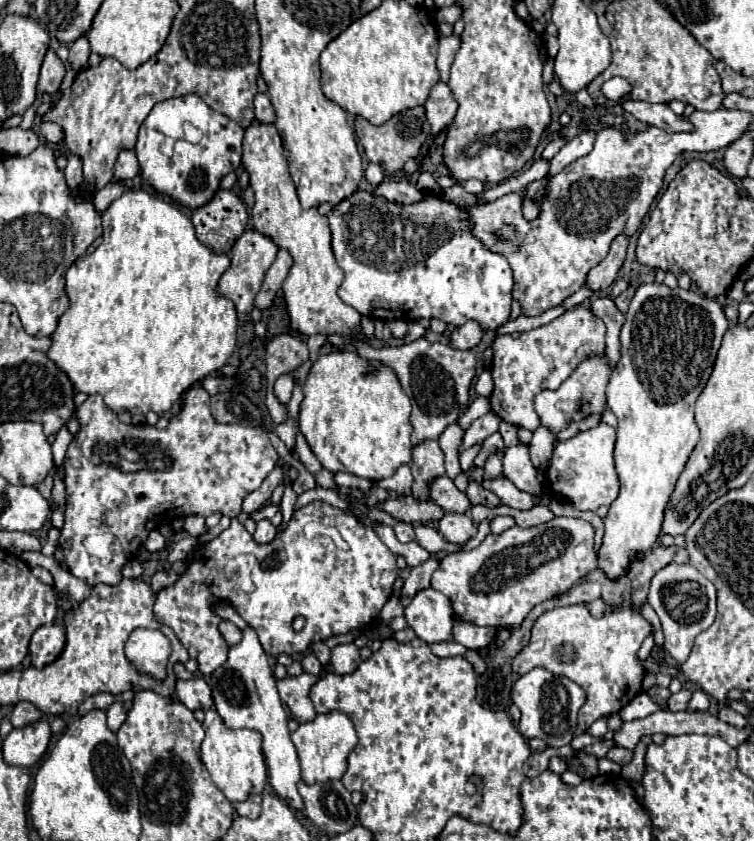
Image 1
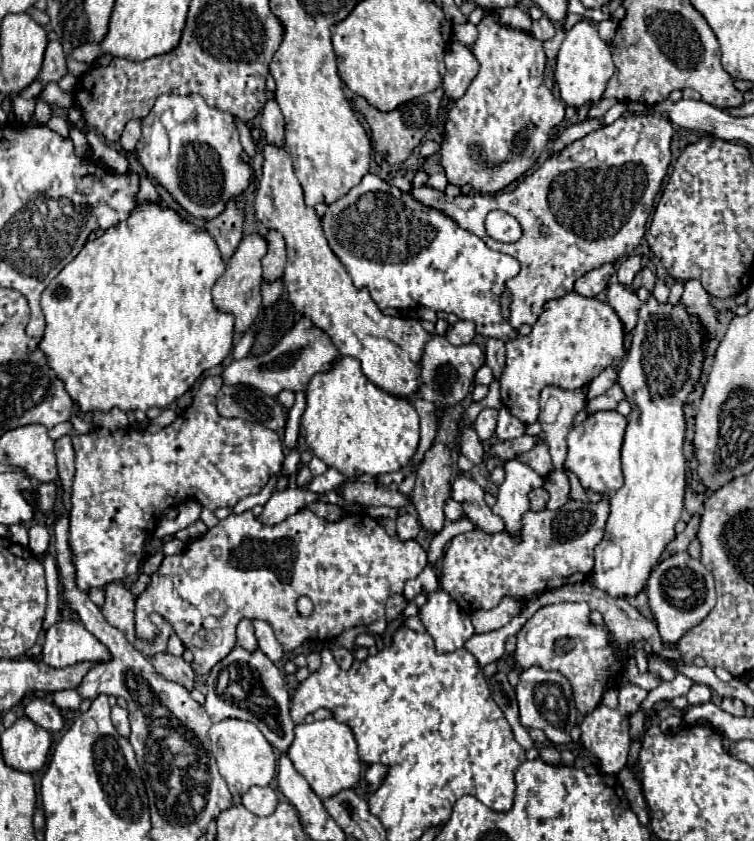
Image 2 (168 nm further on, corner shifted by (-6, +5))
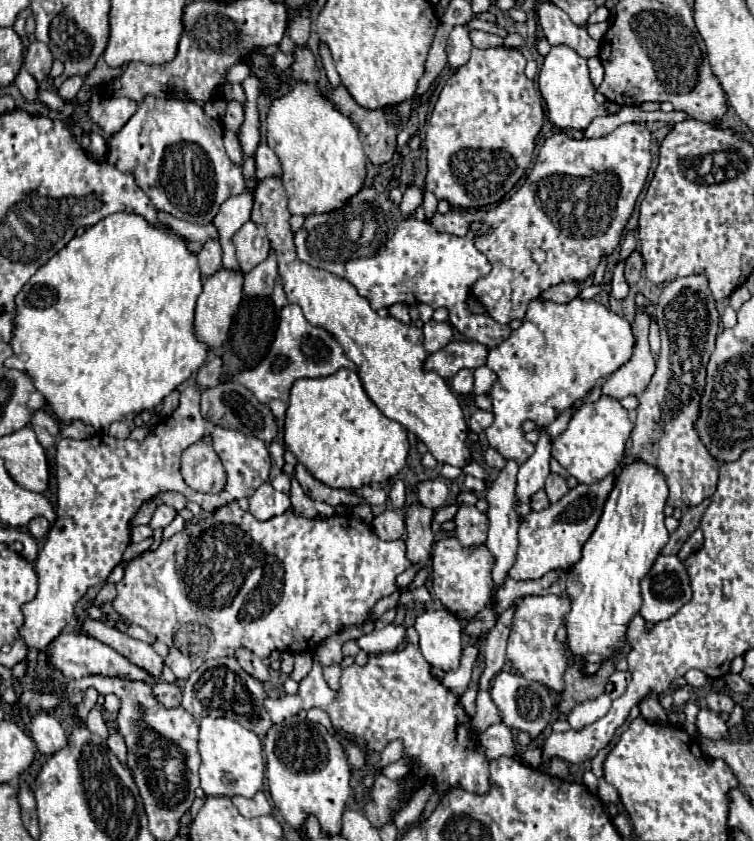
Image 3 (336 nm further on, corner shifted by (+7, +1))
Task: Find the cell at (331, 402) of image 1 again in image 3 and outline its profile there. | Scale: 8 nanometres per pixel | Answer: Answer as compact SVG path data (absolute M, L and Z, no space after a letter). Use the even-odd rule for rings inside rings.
M340 369L334 375L320 379L298 379L290 391L290 403L284 423L286 447L296 455L296 459L322 483L338 489L360 489L362 485L382 483L398 475L406 465L408 457L408 437L406 429L388 419L366 395L362 381L356 371Z

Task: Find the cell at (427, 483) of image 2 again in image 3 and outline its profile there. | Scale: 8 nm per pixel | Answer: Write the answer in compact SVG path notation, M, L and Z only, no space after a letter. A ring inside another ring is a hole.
M420 503L408 505L406 513L406 555L412 563L426 563L434 545L434 511Z

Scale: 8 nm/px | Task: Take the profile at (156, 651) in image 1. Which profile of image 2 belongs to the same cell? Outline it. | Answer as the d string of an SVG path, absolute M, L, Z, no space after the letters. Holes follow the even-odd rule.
M305 507L305 509L297 511L295 515L287 517L285 521L281 521L281 523L277 523L277 525L261 525L261 521L259 521L251 511L245 511L245 513L241 513L241 515L229 515L229 517L221 519L221 521L219 521L215 527L211 527L203 537L191 541L185 553L181 553L181 555L171 555L171 557L167 555L167 557L163 559L163 563L159 565L159 569L151 575L151 581L149 581L147 589L135 599L135 631L139 639L151 641L151 639L157 635L157 627L149 621L149 615L153 612L159 613L161 617L165 617L165 619L173 625L175 633L177 633L177 637L183 641L183 645L185 645L187 649L191 649L191 653L193 653L193 663L191 663L193 671L195 671L197 675L207 675L207 673L211 671L211 667L213 667L215 663L219 663L223 657L227 657L227 655L231 653L231 649L235 647L235 643L237 643L237 639L235 639L235 627L237 627L237 623L239 623L241 619L251 617L251 619L263 619L263 621L267 621L267 623L273 627L273 633L275 633L277 641L283 645L283 651L285 651L285 653L293 651L295 647L299 647L301 643L311 641L311 639L331 641L331 639L335 639L335 637L337 637L341 631L345 631L345 629L351 629L351 627L355 627L355 625L369 625L369 623L373 623L373 621L377 621L377 619L385 619L385 601L387 601L391 595L395 595L395 593L403 593L405 581L407 581L407 579L415 579L415 577L423 571L425 565L427 565L427 553L425 553L425 549L423 549L417 541L413 541L413 539L411 539L411 541L401 541L401 539L397 539L397 537L387 535L387 531L385 531L373 517L369 517L369 515L345 515L345 517L341 517L339 521L329 523L329 521L317 517L309 507ZM301 595L305 595L305 597L309 597L309 599L313 601L313 613L311 613L309 617L303 617L303 615L297 611L297 599L299 599Z

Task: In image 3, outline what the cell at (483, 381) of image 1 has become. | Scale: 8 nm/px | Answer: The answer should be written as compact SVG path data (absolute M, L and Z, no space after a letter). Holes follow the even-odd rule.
M462 369L452 381L450 381L452 389L456 393L470 393L472 385L474 385L474 371L472 369Z

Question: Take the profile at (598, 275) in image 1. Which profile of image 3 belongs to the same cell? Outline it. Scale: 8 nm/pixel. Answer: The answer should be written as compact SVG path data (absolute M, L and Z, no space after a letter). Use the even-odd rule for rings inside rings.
M568 281L568 283L560 283L560 285L554 285L554 287L546 289L540 297L542 299L550 299L554 303L570 303L578 295L580 295L580 283Z

